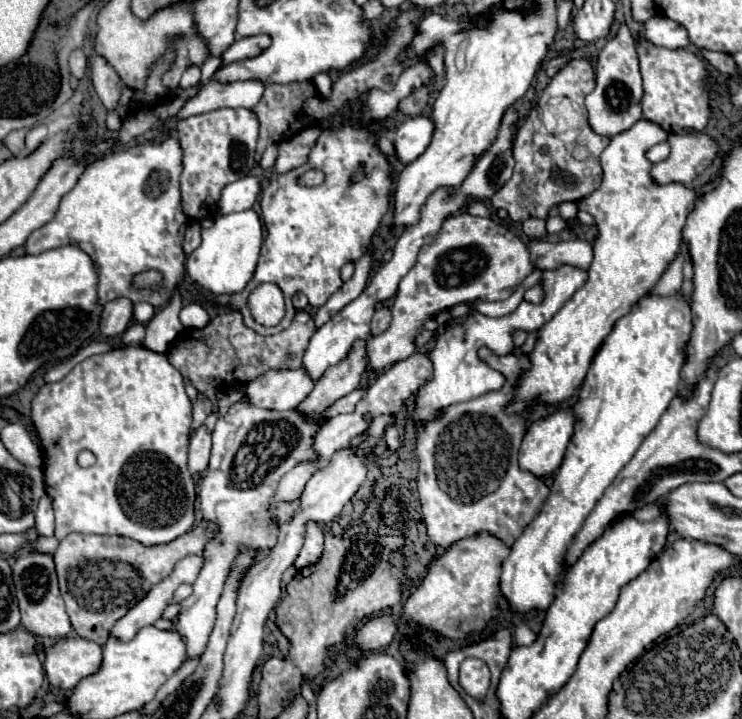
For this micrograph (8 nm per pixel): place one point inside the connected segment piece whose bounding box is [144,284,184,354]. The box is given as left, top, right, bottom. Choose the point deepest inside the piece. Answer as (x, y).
(162, 330)

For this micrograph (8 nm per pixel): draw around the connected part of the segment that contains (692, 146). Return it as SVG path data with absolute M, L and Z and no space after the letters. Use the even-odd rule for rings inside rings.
M704 132L670 134L668 144L672 148L668 160L654 164L650 172L654 182L658 184L690 184L714 162L714 158L720 152L720 144Z

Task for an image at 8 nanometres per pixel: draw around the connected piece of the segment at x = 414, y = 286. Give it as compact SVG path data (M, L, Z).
M468 212L448 216L434 242L420 248L414 268L402 278L392 302L392 322L388 330L368 338L368 370L380 372L414 354L414 336L422 330L422 322L440 310L452 308L458 302L472 304L478 298L490 302L504 300L532 270L534 266L530 264L526 244L500 222Z

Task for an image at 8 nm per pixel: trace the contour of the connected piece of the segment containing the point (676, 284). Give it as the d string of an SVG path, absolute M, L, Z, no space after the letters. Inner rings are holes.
M676 256L674 262L668 266L668 270L662 274L660 282L652 288L650 294L656 296L674 296L682 286L682 258Z

